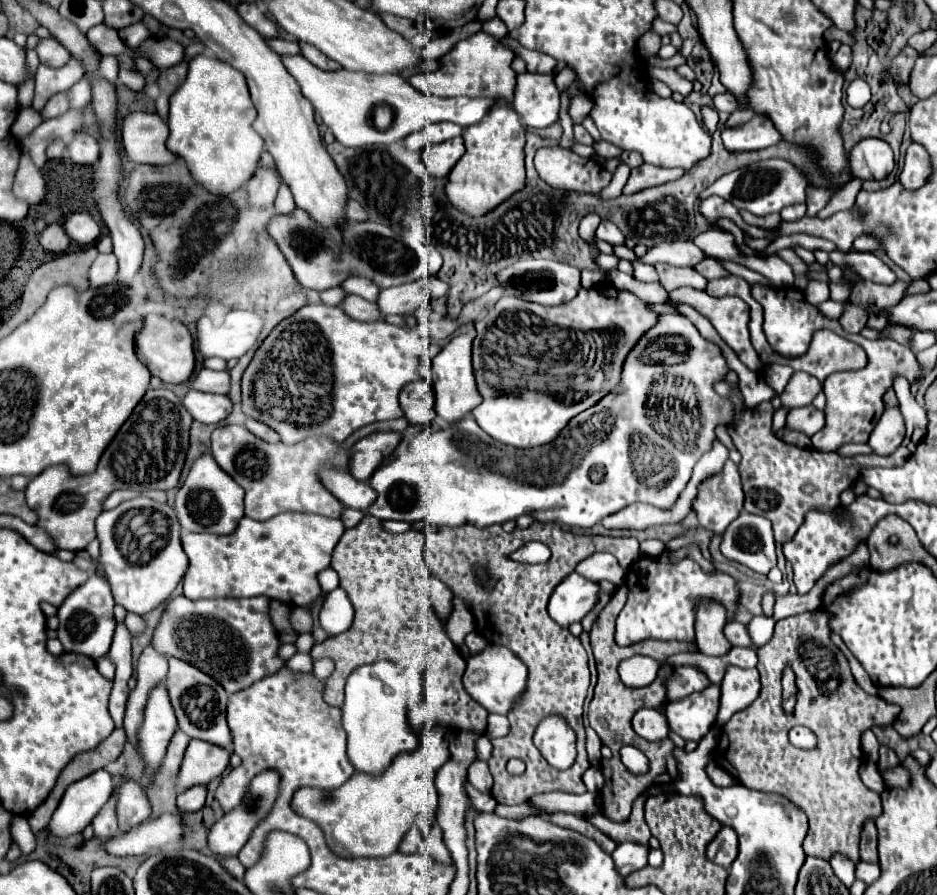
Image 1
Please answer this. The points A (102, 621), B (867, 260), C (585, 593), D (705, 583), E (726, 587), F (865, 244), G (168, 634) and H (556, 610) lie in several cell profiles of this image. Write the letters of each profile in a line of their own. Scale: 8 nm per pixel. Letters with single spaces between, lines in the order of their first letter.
A
B
C H
D E
F
G

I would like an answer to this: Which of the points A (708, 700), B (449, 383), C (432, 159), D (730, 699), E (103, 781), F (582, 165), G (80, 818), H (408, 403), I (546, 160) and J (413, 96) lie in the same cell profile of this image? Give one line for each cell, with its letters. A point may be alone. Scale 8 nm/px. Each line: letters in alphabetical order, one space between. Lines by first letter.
A
B
C
D
E G
F I
H
J

